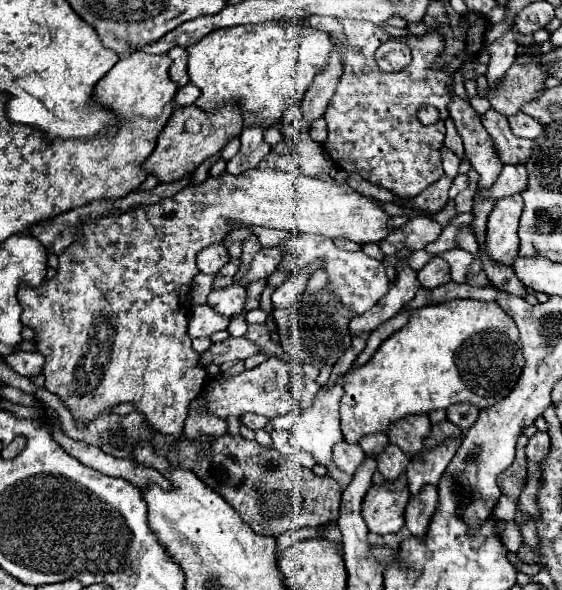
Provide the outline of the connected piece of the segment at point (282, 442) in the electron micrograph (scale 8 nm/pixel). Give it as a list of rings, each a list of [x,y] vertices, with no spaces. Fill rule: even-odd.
[[[274,430],[272,434],[272,442],[274,442],[274,448],[276,450],[280,450],[282,454],[286,454],[286,456],[290,456],[290,452],[292,452],[292,448],[290,448],[290,444],[288,444],[288,432],[278,432],[278,430]]]

